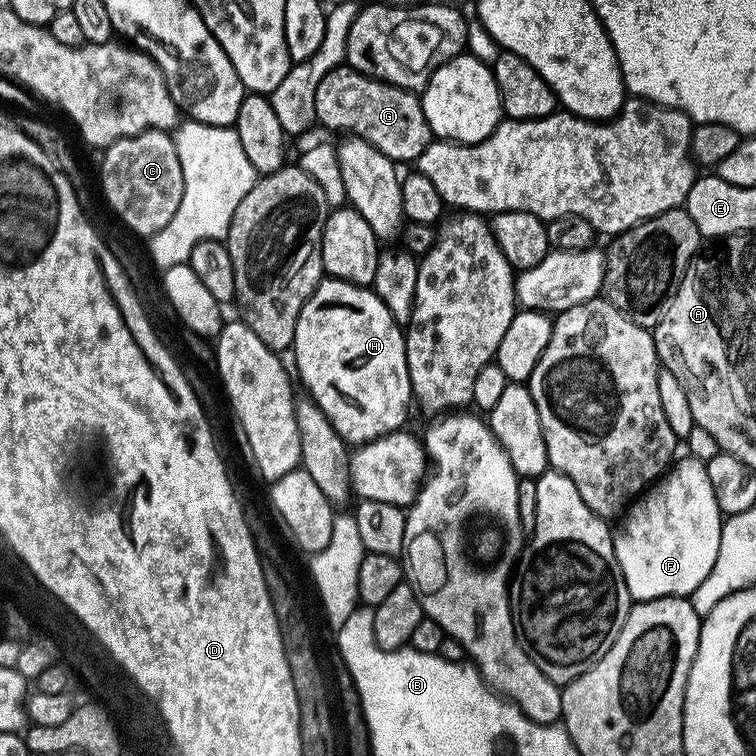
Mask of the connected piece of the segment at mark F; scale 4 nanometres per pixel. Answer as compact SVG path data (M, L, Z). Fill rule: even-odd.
M689 455L683 459L677 459L661 479L637 496L623 513L619 521L621 524L615 525L612 538L614 554L633 601L657 600L663 596L691 597L702 578L710 574L714 558L718 558L722 513L714 498L714 486L710 486L710 478L706 474L706 463Z

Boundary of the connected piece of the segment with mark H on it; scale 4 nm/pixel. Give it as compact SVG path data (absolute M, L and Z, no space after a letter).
M325 278L320 281L320 285L314 290L314 294L306 302L306 306L302 306L302 314L298 314L298 326L294 330L294 342L292 343L291 355L296 355L296 372L300 375L300 380L305 384L307 395L312 397L312 401L322 410L322 414L326 414L326 418L330 418L330 426L334 426L334 430L338 430L338 434L349 445L359 446L369 444L372 440L382 438L391 432L401 431L405 427L404 419L408 416L408 403L413 403L412 383L410 382L410 370L406 362L406 342L404 341L405 329L396 323L396 320L390 314L390 310L386 310L386 306L382 302L382 298L378 298L371 287L351 284L345 280L333 280Z

